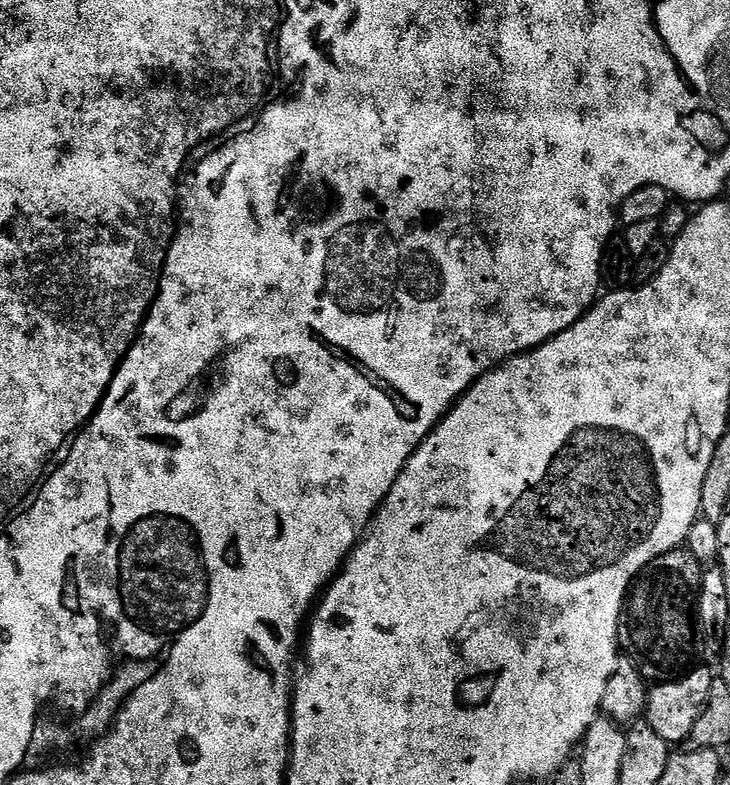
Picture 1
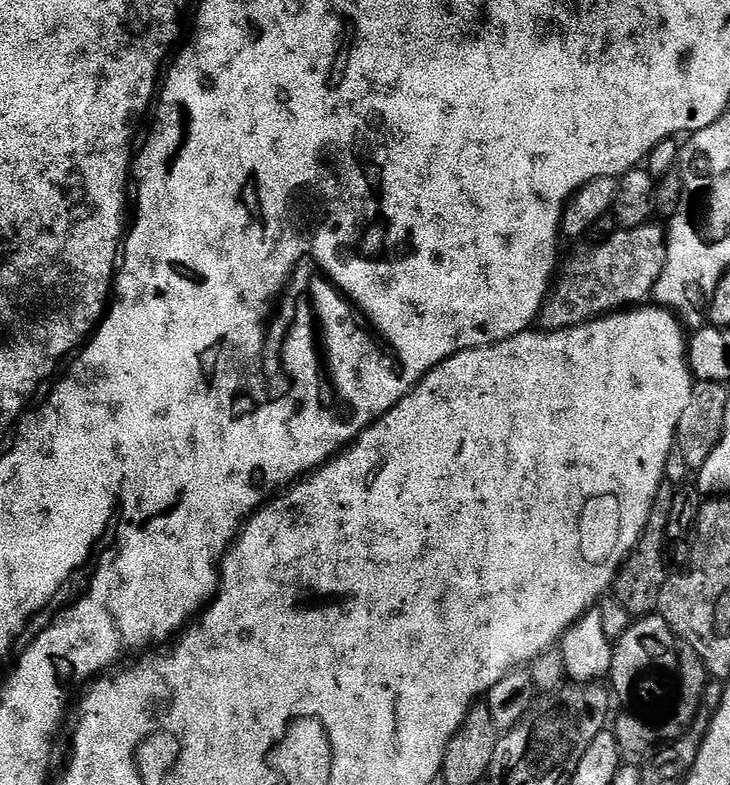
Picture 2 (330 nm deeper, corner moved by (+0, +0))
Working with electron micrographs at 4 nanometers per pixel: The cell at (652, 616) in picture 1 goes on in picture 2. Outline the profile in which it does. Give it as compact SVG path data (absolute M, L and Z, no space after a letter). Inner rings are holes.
M665 480L658 486L658 494L654 494L654 506L650 506L650 518L644 527L644 533L636 543L636 549L628 555L628 559L616 575L616 582L612 585L611 595L628 612L629 617L639 618L651 616L657 611L658 594L664 585L666 569L664 569L664 546L666 547L667 523L670 520L671 504L676 496L677 485Z

